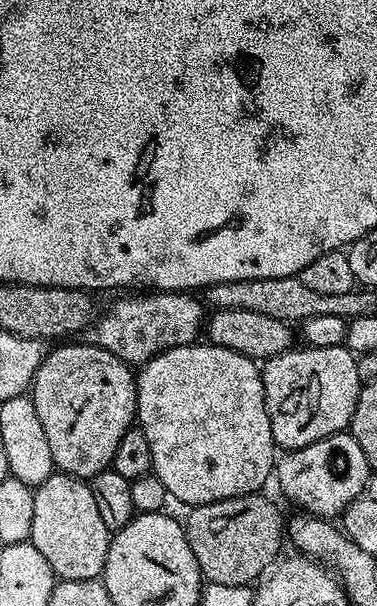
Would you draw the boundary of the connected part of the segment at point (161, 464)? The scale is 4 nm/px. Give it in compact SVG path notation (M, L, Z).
M195 342L192 344L177 344L166 352L160 352L158 355L146 361L141 365L140 371L136 376L138 382L138 415L136 417L137 427L144 430L144 438L148 438L148 447L152 449L152 469L153 475L164 482L164 486L170 492L171 497L185 506L197 506L199 504L211 504L220 502L228 498L237 496L249 496L257 493L258 488L266 479L271 479L272 473L276 468L276 445L272 438L272 426L268 422L268 410L264 402L264 386L262 385L262 373L259 365L250 360L244 354L236 350L228 350L224 346L216 346L209 342Z

